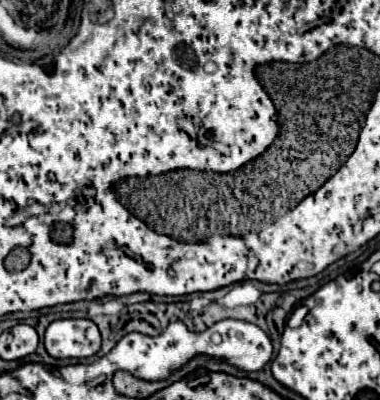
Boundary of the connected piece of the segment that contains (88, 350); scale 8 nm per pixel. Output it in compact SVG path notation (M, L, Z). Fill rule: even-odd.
M59 319L47 327L43 343L55 359L83 359L101 349L101 333L91 319Z

